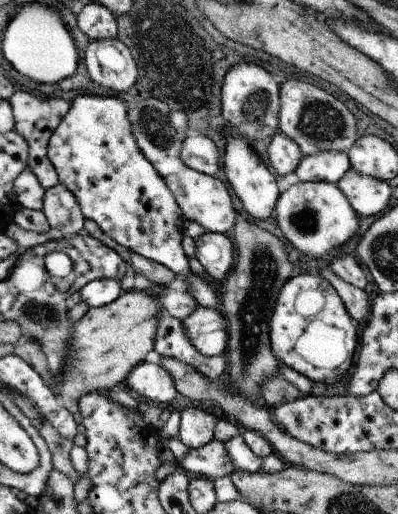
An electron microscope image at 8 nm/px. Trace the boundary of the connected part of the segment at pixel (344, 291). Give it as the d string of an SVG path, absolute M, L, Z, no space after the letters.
M326 267L320 274L323 279L327 279L333 285L333 289L337 291L337 295L343 301L343 305L346 306L349 315L354 321L356 323L367 321L370 313L370 304L365 290L343 281L330 268Z

